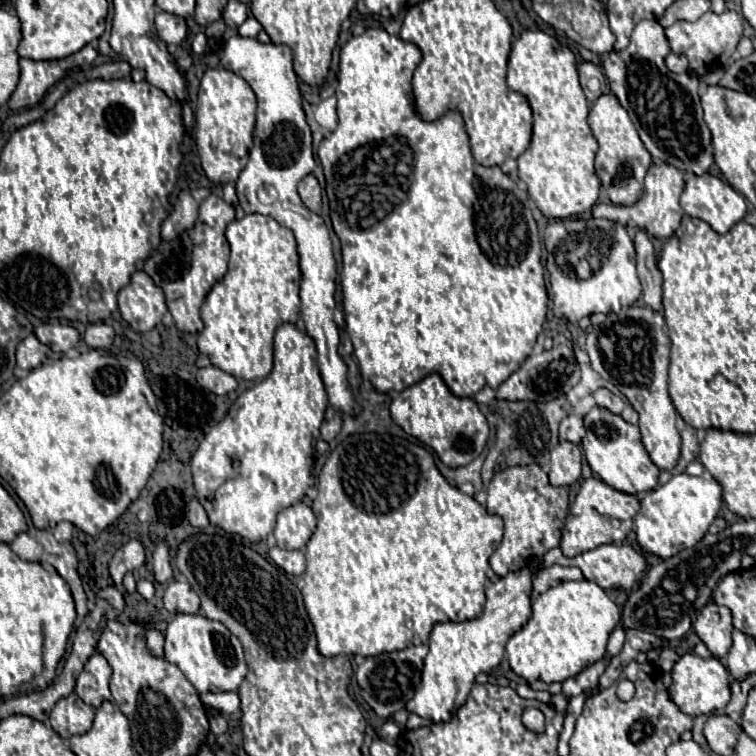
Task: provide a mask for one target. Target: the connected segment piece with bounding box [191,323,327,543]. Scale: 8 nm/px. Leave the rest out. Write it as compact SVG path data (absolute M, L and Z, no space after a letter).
M283 323L275 331L275 365L271 373L259 381L255 387L243 391L223 421L219 421L199 443L193 459L193 483L196 497L203 503L209 521L225 529L227 533L237 533L251 543L265 539L273 527L277 513L285 507L299 503L305 491L313 483L313 453L315 437L320 437L320 427L327 409L327 393L319 377L317 349L313 339L295 323Z

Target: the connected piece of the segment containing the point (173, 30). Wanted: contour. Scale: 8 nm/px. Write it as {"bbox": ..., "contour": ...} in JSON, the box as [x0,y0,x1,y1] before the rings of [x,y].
{"bbox":[155,11,187,45],"contour":[[[159,11],[155,17],[155,29],[159,39],[165,41],[167,45],[179,45],[187,35],[185,19],[175,17],[171,13],[163,13],[163,11]]]}

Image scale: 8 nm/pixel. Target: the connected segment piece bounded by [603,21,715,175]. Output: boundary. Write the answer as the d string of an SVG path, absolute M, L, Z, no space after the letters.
M639 21L633 29L631 43L621 51L609 51L603 59L603 71L611 91L627 109L641 141L653 155L655 163L667 163L683 173L705 175L713 159L711 133L703 119L699 101L699 79L695 75L669 73L665 57L669 55L669 41L657 21Z

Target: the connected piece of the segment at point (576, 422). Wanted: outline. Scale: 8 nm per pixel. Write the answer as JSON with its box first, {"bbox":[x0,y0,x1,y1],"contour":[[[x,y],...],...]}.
{"bbox":[559,415,585,445],"contour":[[[569,415],[561,421],[561,425],[559,425],[559,439],[561,441],[569,441],[569,443],[579,445],[583,437],[585,437],[585,429],[583,429],[583,419],[581,417]]]}

